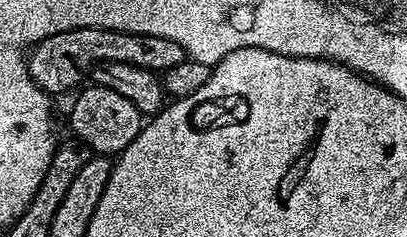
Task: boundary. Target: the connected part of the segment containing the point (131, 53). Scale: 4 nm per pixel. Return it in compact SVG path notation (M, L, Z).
M76 28L68 32L60 32L56 36L48 36L40 40L28 51L28 65L32 80L45 94L51 96L66 94L69 90L77 91L100 62L136 64L140 68L165 72L185 61L187 61L186 50L172 40L104 28Z

